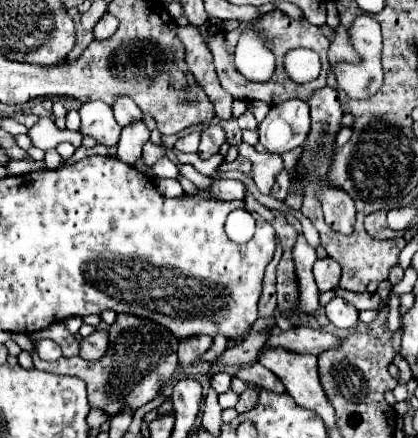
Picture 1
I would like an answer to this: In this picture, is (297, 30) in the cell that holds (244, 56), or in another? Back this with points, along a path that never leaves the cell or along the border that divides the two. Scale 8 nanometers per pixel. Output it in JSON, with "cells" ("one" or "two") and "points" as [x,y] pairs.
{"cells":"two","points":[[260,33],[262,35],[263,41],[266,42],[268,46],[270,46],[275,56],[275,74],[271,77],[270,81],[267,81]]}

